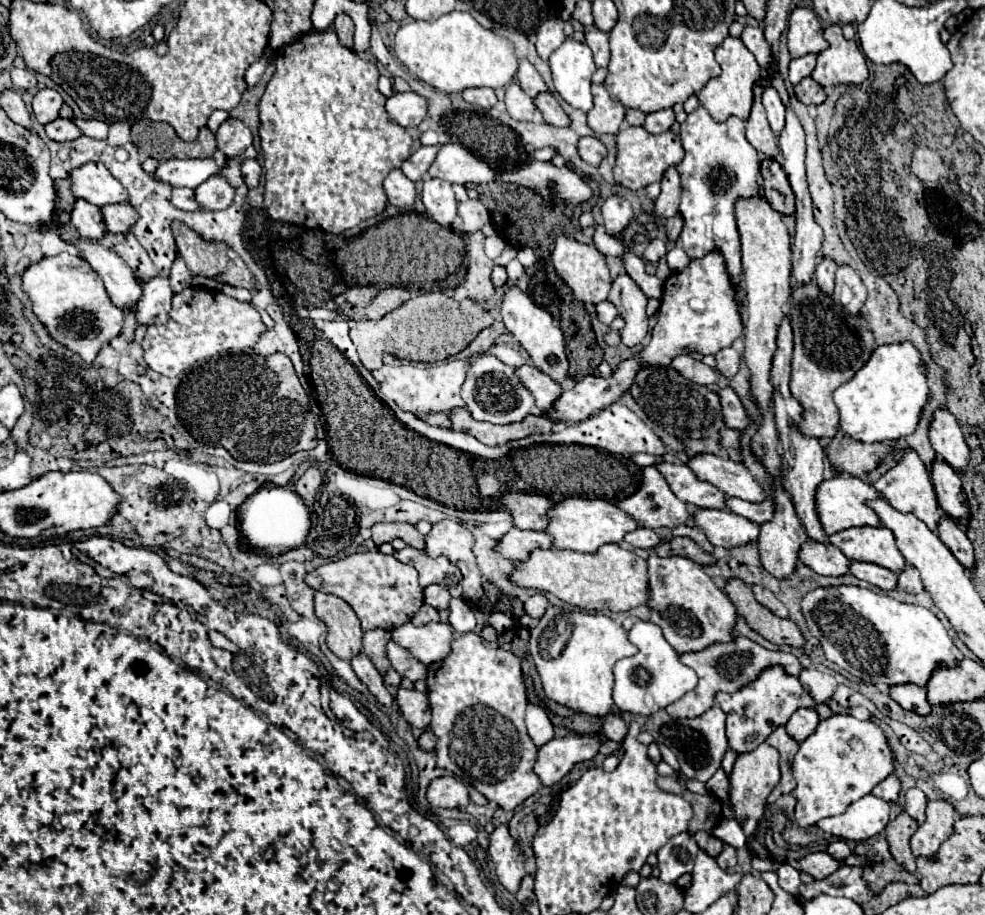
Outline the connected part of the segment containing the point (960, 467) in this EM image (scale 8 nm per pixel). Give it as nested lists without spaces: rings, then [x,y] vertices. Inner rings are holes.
[[[936,409],[934,419],[928,427],[932,449],[940,459],[950,463],[958,473],[964,471],[964,463],[968,463],[968,445],[964,443],[964,435],[956,417],[948,409]]]

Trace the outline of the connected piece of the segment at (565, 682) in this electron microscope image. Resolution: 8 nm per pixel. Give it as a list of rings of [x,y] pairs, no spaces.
[[[550,605],[538,625],[530,631],[530,655],[536,663],[536,669],[542,679],[542,687],[548,699],[570,707],[574,711],[602,717],[612,709],[612,667],[622,657],[636,655],[636,647],[628,643],[628,633],[622,625],[614,623],[604,613],[586,613],[586,611],[564,611]]]

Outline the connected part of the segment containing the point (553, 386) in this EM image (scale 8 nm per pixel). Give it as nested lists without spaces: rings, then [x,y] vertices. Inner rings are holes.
[[[528,363],[522,367],[516,367],[514,375],[534,395],[534,403],[540,411],[544,411],[544,407],[548,407],[548,403],[552,403],[552,399],[556,399],[556,395],[560,395],[562,391],[558,383],[554,383],[552,379],[548,379],[548,375],[536,371],[536,367]]]

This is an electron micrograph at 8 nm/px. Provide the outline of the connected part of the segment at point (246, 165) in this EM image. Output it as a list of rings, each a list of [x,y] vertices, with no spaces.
[[[244,159],[242,161],[242,177],[244,177],[244,183],[246,183],[248,189],[258,187],[260,173],[262,173],[262,169],[260,169],[260,165],[258,165],[256,159]]]

